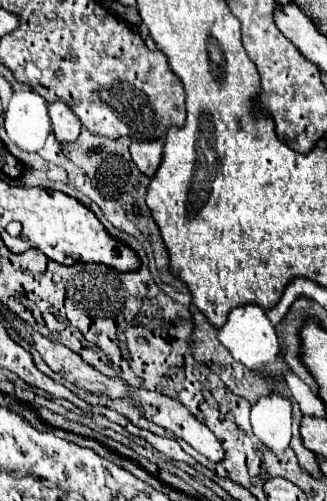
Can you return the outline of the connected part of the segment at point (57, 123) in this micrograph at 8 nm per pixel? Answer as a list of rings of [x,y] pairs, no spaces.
[[[54,102],[48,106],[48,116],[52,124],[52,134],[60,144],[64,142],[76,142],[82,130],[82,124],[78,118],[74,118],[72,110],[64,102]]]

